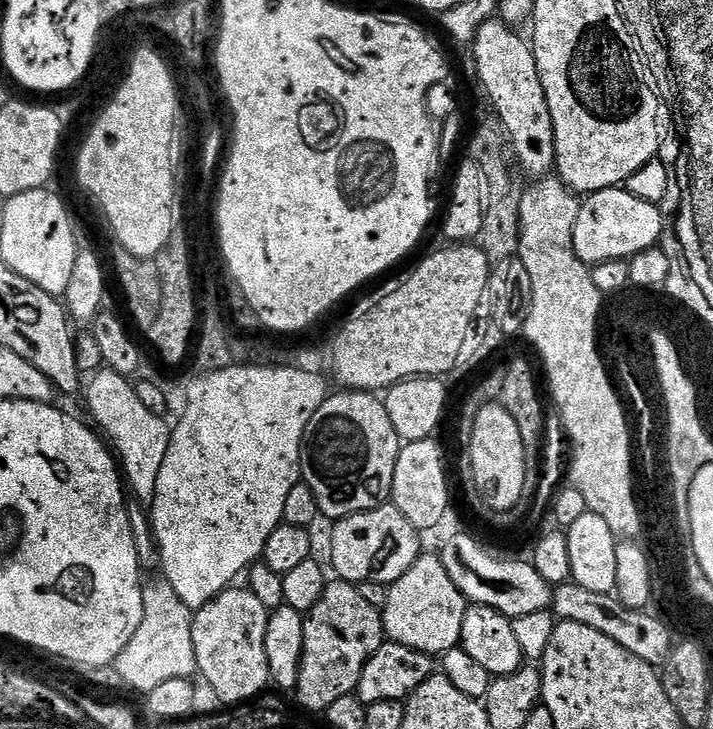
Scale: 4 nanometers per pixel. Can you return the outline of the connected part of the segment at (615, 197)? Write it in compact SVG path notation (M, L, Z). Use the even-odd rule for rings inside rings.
M624 186L603 188L600 192L591 193L580 205L578 222L574 222L574 250L580 261L589 266L608 263L611 260L627 261L637 256L638 253L645 252L648 248L657 247L661 243L663 230L661 209L657 205L636 197Z

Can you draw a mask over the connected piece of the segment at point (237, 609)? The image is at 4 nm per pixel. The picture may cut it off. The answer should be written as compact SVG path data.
M233 586L219 592L206 606L195 609L192 618L194 654L199 675L224 706L252 702L269 687L266 662L266 626L269 609L247 587Z

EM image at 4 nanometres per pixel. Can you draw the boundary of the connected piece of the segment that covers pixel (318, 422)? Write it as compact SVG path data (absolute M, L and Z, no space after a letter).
M340 390L337 396L336 393L329 395L318 414L310 418L300 447L300 475L303 483L308 484L310 490L314 490L321 517L329 516L329 521L332 522L345 520L348 516L369 512L389 503L394 482L394 466L398 462L401 447L401 438L394 430L390 414L379 395L351 390Z

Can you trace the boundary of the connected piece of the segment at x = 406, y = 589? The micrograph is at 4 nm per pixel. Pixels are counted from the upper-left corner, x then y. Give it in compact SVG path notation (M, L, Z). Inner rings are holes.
M421 554L414 562L414 566L410 566L410 570L406 570L406 574L402 574L402 578L398 578L389 587L386 606L382 609L385 637L391 643L425 652L430 657L443 657L445 652L449 652L451 648L459 645L465 607L464 595L460 593L458 586L454 586L454 582L450 578L450 574L446 572L446 566L440 561L439 555Z

